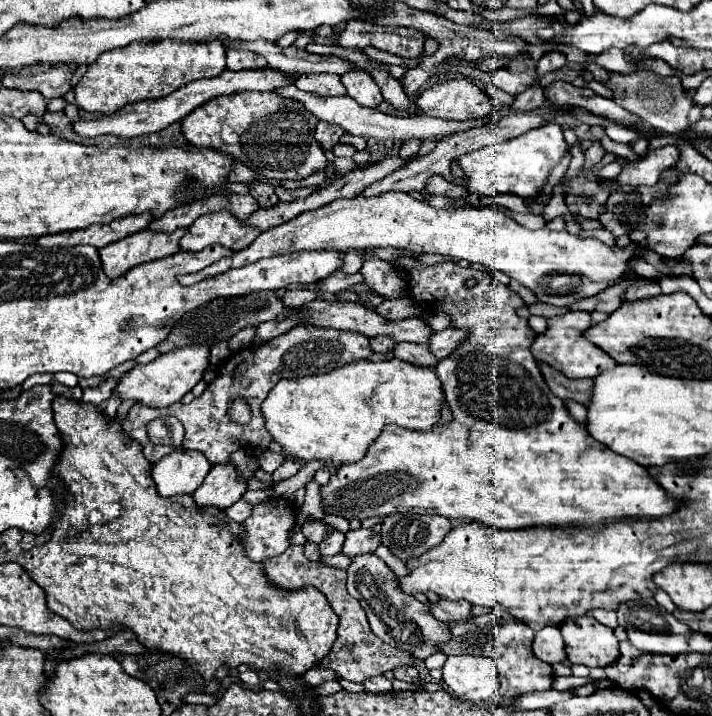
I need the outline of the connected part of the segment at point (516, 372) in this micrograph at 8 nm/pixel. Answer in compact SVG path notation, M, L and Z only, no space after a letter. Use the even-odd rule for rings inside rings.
M413 256L389 264L409 272L409 292L423 310L427 306L431 312L445 312L451 316L453 326L469 330L465 344L435 368L453 420L425 432L405 430L395 424L385 426L359 462L339 466L329 482L321 486L325 514L343 516L347 520L365 520L371 516L383 518L410 511L471 522L477 520L489 526L515 530L531 524L567 526L603 524L605 520L615 518L663 518L677 508L675 500L667 500L663 488L659 488L643 466L603 448L603 444L591 438L585 426L571 420L569 410L563 408L563 400L549 390L537 360L531 356L529 346L533 344L535 332L529 328L527 318L521 318L517 313L523 302L511 288L497 284L491 274L461 268L455 262L417 266L417 256ZM469 278L477 282L473 288L467 288Z

